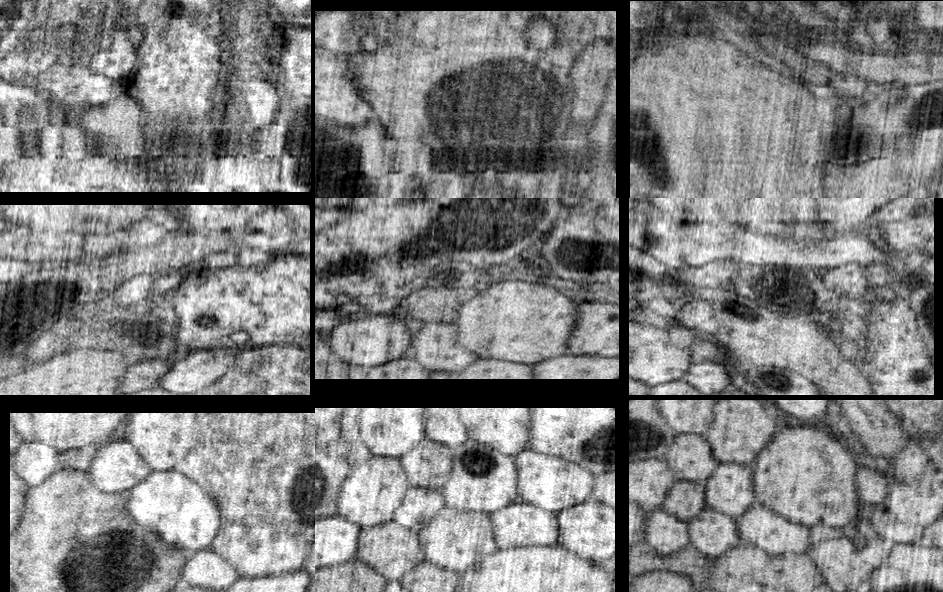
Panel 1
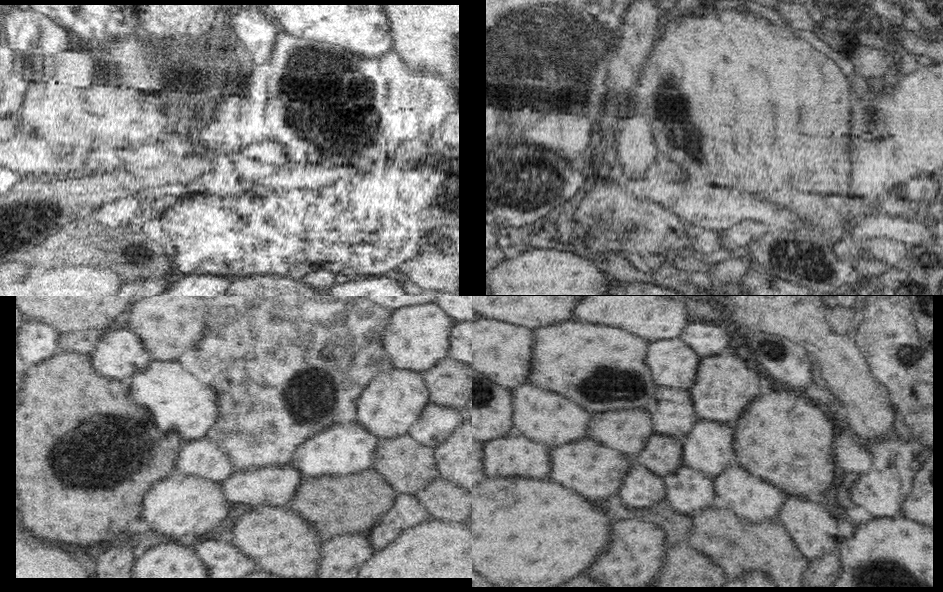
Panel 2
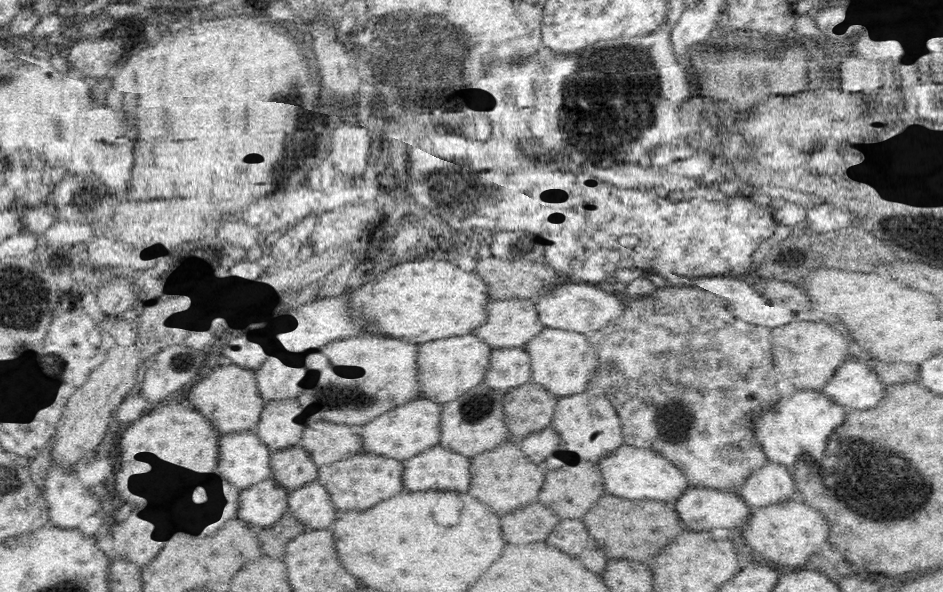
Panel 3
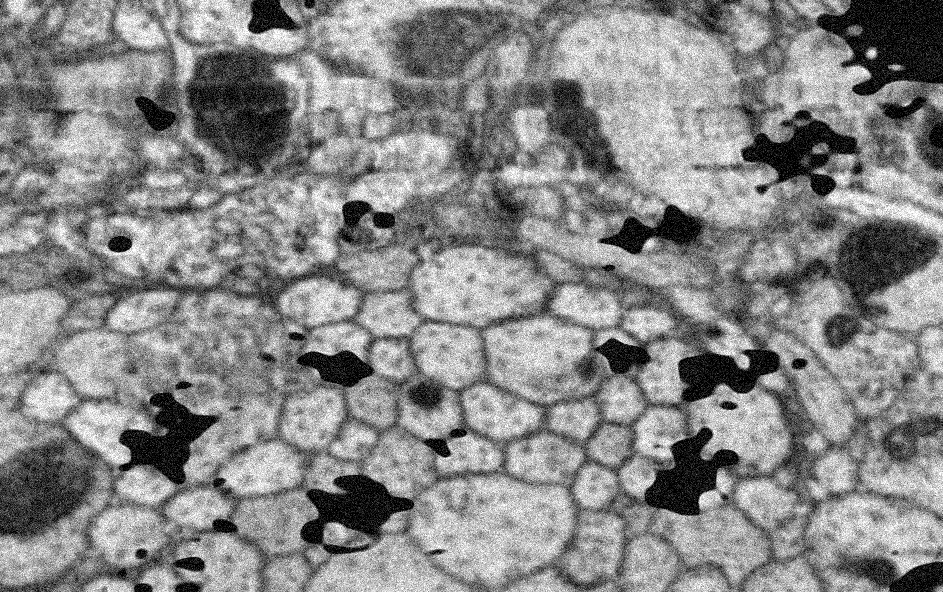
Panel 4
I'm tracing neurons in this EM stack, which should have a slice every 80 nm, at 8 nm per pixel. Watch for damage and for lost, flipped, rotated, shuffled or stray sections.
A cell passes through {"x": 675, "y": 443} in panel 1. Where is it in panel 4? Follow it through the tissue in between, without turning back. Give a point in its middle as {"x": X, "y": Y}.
{"x": 620, "y": 401}

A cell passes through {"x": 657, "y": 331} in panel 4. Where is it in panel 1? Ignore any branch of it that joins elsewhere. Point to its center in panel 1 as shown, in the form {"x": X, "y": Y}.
{"x": 708, "y": 378}

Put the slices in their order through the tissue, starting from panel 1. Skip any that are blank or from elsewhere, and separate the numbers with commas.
1, 2, 3, 4

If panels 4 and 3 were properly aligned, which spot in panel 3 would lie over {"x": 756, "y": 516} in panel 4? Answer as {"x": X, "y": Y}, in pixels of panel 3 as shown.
{"x": 148, "y": 549}

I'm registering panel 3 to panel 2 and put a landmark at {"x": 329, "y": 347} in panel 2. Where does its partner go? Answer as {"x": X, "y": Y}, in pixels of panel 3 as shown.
{"x": 655, "y": 374}

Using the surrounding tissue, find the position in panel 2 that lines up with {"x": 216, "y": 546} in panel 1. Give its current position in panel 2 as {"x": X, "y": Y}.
{"x": 204, "y": 441}

